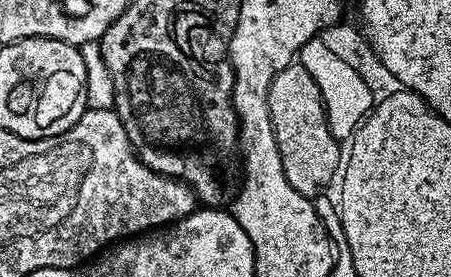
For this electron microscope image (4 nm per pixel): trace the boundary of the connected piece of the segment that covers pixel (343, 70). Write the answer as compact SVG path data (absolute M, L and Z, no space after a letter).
M325 28L314 34L299 50L297 62L308 69L309 75L317 82L332 136L339 142L340 156L345 160L351 153L355 139L362 134L371 118L378 114L379 107L383 106L383 100L375 96L371 86L365 82L365 76L359 70L355 70L347 60L343 60L339 54L335 54L333 48L329 48L325 44L325 38L321 36L325 36Z

